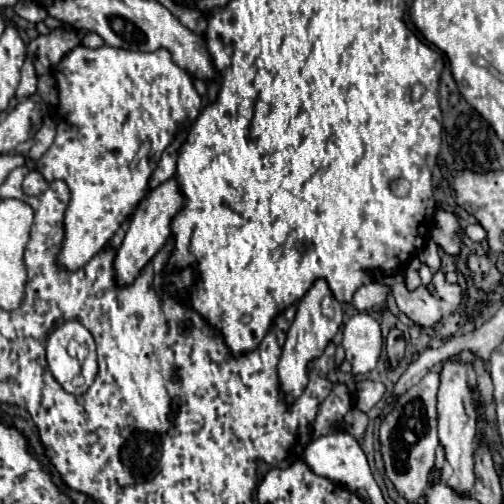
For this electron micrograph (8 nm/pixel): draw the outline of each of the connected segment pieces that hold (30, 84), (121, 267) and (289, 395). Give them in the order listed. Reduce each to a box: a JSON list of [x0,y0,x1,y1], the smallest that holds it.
[[16,58,38,98],[114,178,182,286],[278,280,342,404]]

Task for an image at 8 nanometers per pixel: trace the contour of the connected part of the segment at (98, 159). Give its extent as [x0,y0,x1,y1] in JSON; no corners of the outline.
[36,46,202,272]

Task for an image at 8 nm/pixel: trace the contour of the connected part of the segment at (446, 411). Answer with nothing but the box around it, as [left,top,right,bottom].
[438,360,476,496]

